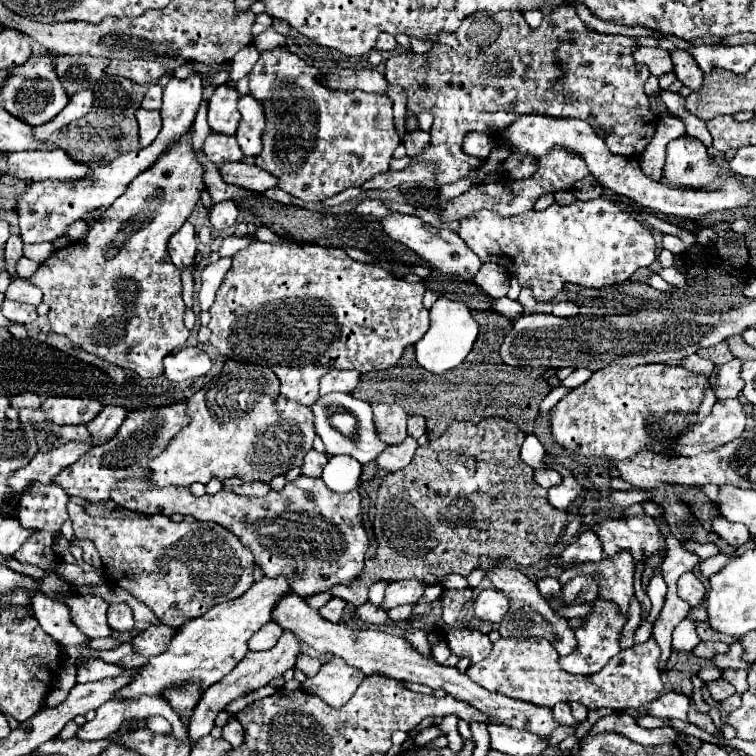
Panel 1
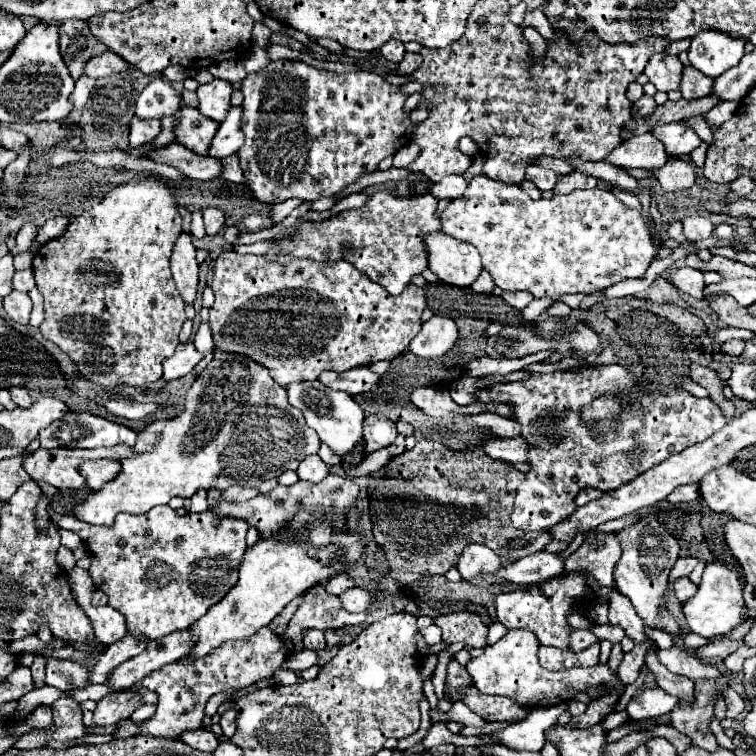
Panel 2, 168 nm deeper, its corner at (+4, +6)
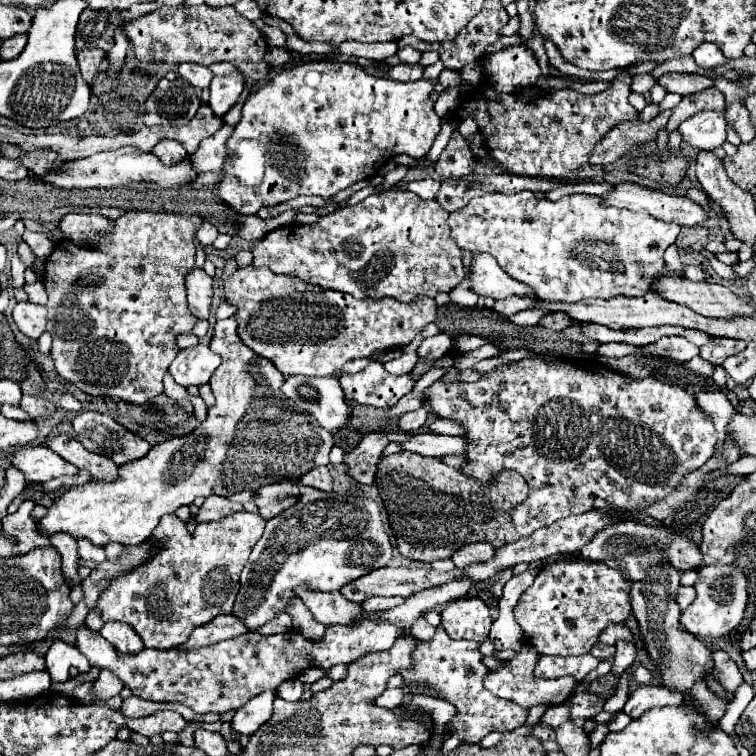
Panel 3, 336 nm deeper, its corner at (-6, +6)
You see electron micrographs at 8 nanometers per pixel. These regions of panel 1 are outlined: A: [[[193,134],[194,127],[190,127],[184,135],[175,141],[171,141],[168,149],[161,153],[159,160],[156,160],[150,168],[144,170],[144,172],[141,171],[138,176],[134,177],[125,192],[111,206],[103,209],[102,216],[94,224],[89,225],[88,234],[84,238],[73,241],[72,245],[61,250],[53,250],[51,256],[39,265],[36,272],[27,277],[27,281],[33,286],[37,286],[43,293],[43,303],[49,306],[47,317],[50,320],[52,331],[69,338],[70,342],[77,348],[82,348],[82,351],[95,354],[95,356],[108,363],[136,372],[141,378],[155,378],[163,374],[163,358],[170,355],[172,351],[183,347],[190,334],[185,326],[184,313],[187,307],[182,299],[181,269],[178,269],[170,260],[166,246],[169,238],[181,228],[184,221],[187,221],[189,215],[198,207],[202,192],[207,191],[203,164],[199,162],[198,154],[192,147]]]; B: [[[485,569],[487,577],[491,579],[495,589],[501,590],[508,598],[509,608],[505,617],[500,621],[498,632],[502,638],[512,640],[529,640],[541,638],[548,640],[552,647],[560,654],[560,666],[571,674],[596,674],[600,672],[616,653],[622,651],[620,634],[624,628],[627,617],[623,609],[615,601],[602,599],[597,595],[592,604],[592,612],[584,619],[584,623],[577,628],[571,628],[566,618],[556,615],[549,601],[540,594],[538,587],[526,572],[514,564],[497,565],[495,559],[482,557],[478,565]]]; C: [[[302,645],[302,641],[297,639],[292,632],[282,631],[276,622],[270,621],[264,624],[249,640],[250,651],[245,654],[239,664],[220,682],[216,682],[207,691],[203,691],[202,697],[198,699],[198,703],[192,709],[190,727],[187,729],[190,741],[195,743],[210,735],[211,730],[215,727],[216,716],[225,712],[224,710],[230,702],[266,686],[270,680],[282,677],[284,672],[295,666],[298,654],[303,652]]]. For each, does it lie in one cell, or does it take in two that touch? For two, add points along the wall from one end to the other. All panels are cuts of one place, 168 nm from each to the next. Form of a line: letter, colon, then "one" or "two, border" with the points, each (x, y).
A: one
B: two, border (573, 629), (572, 634), (575, 637), (575, 646), (569, 653), (560, 656)
C: two, border (283, 631), (279, 635), (277, 642), (269, 648), (250, 650)

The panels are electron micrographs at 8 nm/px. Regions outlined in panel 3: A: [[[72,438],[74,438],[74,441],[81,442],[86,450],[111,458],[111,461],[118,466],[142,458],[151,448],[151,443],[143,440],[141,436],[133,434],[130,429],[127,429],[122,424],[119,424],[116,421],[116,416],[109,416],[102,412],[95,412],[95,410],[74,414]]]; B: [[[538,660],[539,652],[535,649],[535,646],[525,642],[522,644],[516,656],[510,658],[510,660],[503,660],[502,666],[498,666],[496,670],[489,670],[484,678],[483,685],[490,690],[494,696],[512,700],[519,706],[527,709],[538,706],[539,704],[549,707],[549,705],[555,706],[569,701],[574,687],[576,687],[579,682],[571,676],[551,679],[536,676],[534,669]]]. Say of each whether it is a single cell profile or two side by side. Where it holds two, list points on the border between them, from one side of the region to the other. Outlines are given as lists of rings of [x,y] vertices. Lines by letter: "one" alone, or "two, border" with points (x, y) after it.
A: one
B: one

